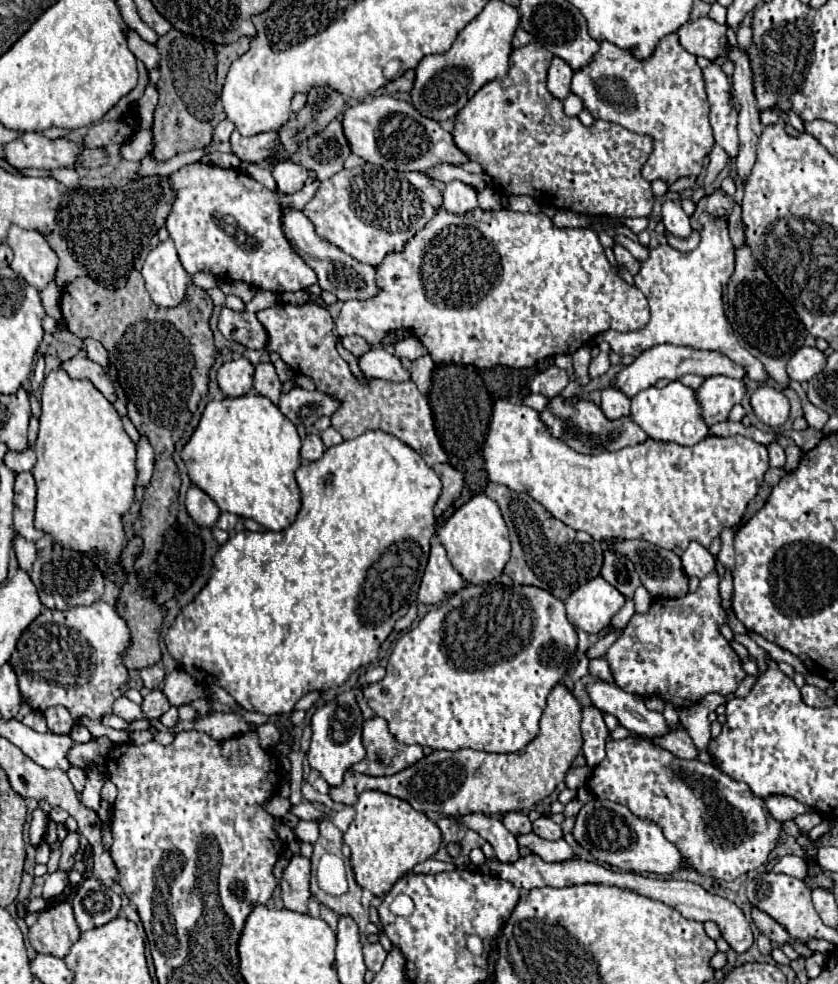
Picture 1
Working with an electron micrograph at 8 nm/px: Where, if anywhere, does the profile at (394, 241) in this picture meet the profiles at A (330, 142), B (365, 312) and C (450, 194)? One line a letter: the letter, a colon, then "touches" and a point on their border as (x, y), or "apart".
A: touches (332, 175)
B: touches (410, 239)
C: touches (443, 196)

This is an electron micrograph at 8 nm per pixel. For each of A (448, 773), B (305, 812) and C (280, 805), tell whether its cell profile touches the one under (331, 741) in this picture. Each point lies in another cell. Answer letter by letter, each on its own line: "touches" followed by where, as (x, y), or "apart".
A: touches (343, 779)
B: apart
C: apart

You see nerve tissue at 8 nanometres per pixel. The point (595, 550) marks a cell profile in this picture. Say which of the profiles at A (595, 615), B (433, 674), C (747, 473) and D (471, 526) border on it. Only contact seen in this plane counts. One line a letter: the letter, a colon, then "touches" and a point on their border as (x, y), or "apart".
A: touches (579, 586)
B: touches (540, 588)
C: touches (548, 511)
D: touches (505, 525)

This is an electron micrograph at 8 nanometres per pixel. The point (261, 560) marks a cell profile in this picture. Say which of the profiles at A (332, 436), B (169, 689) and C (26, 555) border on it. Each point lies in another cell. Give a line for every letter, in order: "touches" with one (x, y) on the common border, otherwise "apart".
A: touches (334, 445)
B: touches (191, 677)
C: apart

